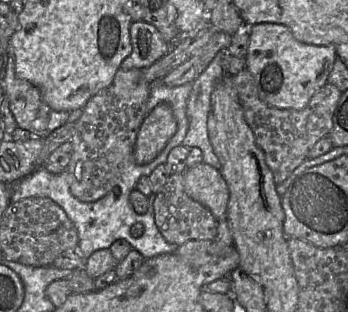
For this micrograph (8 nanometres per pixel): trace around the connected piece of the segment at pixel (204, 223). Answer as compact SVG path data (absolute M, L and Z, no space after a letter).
M183 174L169 175L165 185L157 194L153 194L153 213L155 224L171 244L180 246L191 240L215 240L217 235L218 219L202 204L194 201L184 191Z

